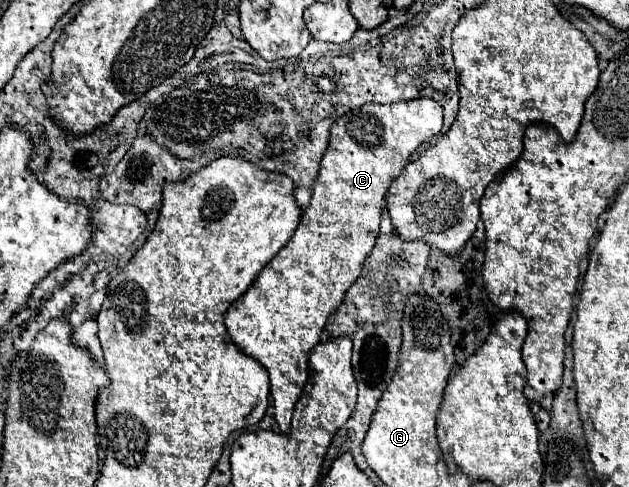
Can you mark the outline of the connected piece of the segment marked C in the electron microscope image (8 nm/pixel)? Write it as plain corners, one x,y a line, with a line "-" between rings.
426,97
414,101
400,101
394,105
370,103
340,117
332,127
332,137
326,153
322,155
318,179
314,183
312,201
310,207
302,213
298,229
294,231
286,247
282,247
280,253
262,269
254,285
224,313
224,323
234,345
242,349
242,353
262,363
270,375
270,395
274,401
274,417
278,421
280,433
290,433
292,413
300,395
304,393
304,385
308,379
310,351
320,343
320,335
328,317
342,305
346,291
362,273
364,259
376,243
384,197
390,183
408,165
410,155
422,143
428,143
432,137
440,135
440,131
442,107

